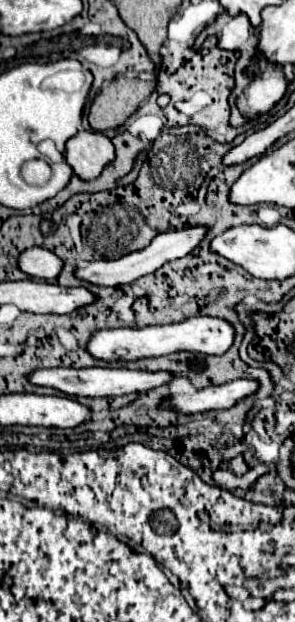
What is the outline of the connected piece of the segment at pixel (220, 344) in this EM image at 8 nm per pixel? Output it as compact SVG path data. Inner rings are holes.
M190 317L182 323L172 325L156 325L156 327L120 327L120 329L102 329L94 331L90 341L86 343L86 351L94 359L102 361L138 361L148 357L162 357L176 351L196 351L206 355L222 355L230 349L234 341L234 329L230 323L216 317Z

